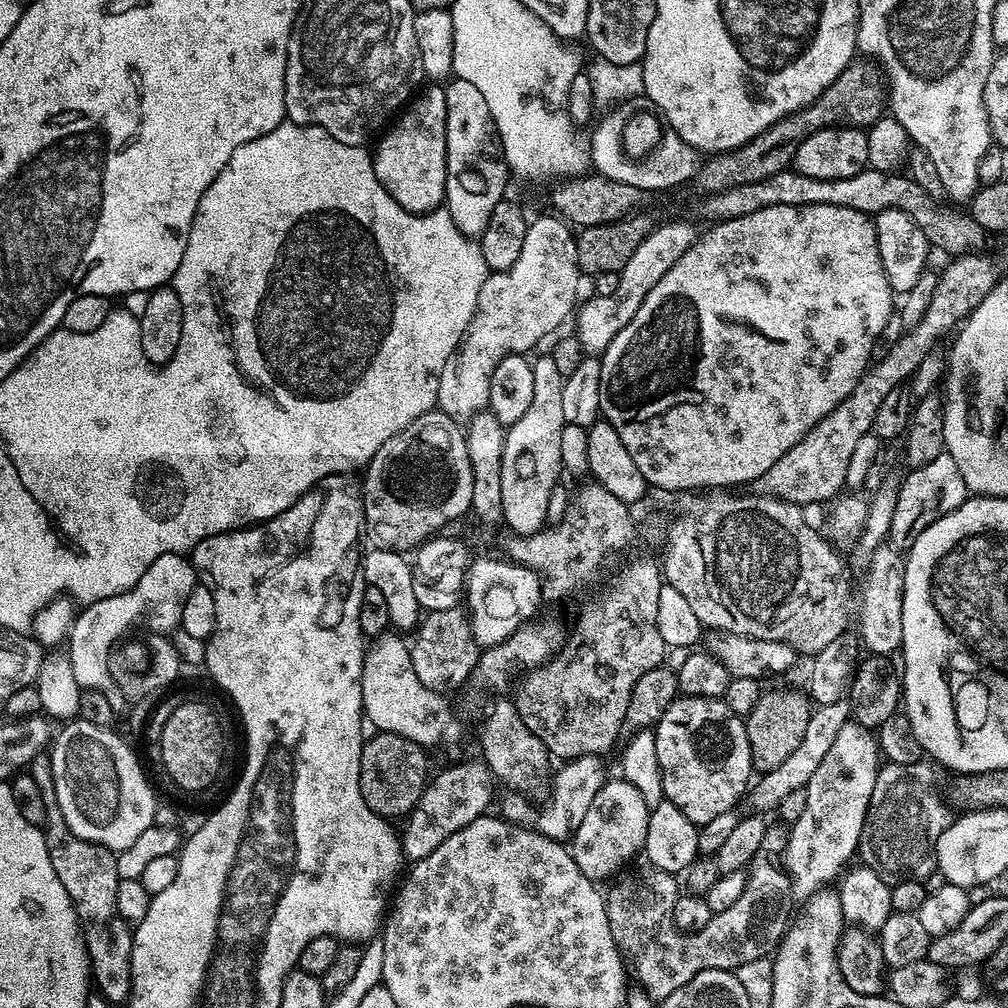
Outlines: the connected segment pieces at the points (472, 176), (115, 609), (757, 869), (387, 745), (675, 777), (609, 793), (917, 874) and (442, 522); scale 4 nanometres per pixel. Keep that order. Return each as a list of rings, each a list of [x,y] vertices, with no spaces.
[[[467,86],[444,88],[446,94],[446,207],[461,232],[479,238],[494,214],[494,206],[505,199],[510,169],[496,135],[494,118],[486,97]]]
[[[162,554],[162,558],[154,558],[154,562],[150,562],[150,570],[146,570],[146,574],[142,574],[130,590],[93,604],[84,604],[66,634],[70,670],[74,670],[74,678],[81,689],[99,692],[101,688],[108,688],[110,670],[104,672],[104,661],[110,658],[112,645],[129,630],[143,626],[149,632],[171,633],[171,628],[180,624],[186,598],[196,587],[196,569],[187,555]]]
[[[767,851],[752,859],[742,898],[695,930],[680,928],[672,917],[673,897],[668,891],[677,887],[677,877],[660,868],[643,867],[625,871],[617,884],[607,889],[604,905],[616,948],[630,965],[631,975],[636,975],[636,984],[654,1002],[670,998],[678,986],[686,986],[702,970],[735,970],[743,963],[767,957],[785,935],[784,895],[790,882],[783,867],[777,861],[775,864]]]
[[[377,731],[375,736],[367,737],[360,755],[360,789],[362,798],[366,798],[366,806],[370,806],[370,810],[374,810],[379,816],[385,818],[407,817],[418,803],[424,788],[429,784],[428,756],[429,753],[423,746],[410,742],[410,738],[404,738],[398,734]]]
[[[680,694],[654,725],[664,799],[678,806],[678,810],[682,810],[682,814],[686,814],[692,824],[702,826],[718,818],[718,814],[733,811],[740,795],[749,791],[748,779],[754,776],[754,769],[750,758],[750,738],[746,738],[744,721],[745,717],[734,714],[723,698]]]
[[[623,778],[615,779],[605,781],[602,790],[594,796],[570,842],[570,851],[578,868],[594,882],[612,875],[615,877],[626,866],[624,864],[643,851],[649,826],[650,809],[642,794]]]
[[[888,762],[877,771],[874,794],[870,794],[870,806],[860,835],[858,856],[864,859],[861,860],[863,867],[873,868],[889,882],[927,881],[928,875],[937,871],[938,838],[950,823],[948,808],[940,797],[939,774],[932,762],[912,765]]]
[[[439,410],[422,414],[410,422],[410,426],[394,434],[394,438],[382,442],[378,454],[374,454],[362,475],[362,532],[374,548],[411,553],[446,529],[451,520],[468,516],[472,506],[474,478],[465,429],[461,421]]]

